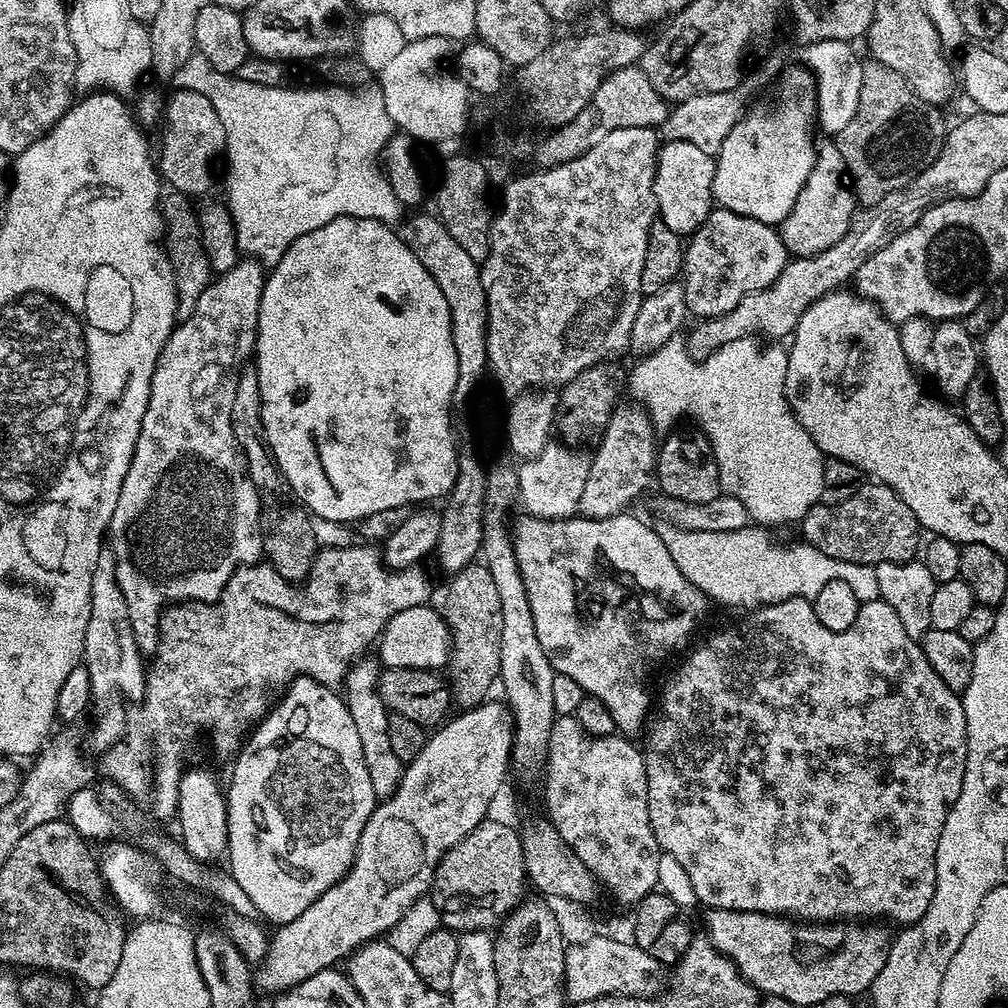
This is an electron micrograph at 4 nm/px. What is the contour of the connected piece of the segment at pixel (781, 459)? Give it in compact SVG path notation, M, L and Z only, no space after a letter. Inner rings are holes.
M675 335L671 337L665 344L662 345L662 347L658 347L658 349L648 355L645 355L644 357L641 357L638 360L638 364L631 370L629 376L628 376L628 388L626 384L626 392L628 395L628 392L630 394L629 399L633 403L639 404L640 407L643 407L644 410L648 414L649 418L649 424L653 427L653 429L660 434L666 434L669 433L673 428L671 428L682 416L690 415L692 416L699 424L701 430L699 431L703 434L703 437L705 440L707 440L709 447L712 449L712 456L715 458L715 464L718 466L718 474L719 474L719 482L721 491L725 495L730 495L732 497L736 497L739 499L740 502L743 503L744 506L746 506L749 515L751 516L751 519L762 526L771 526L770 524L782 524L784 522L792 522L792 524L799 522L815 505L816 503L819 503L821 501L821 492L824 489L824 461L825 456L821 449L818 447L818 445L814 442L812 438L810 438L810 434L806 433L805 428L801 425L800 422L798 422L796 416L792 412L792 408L788 404L788 397L785 394L785 380L786 380L786 366L788 365L788 354L787 349L782 346L766 346L762 348L761 344L763 344L761 341L758 341L755 337L748 337L746 339L735 339L734 342L728 342L724 343L723 346L716 348L714 351L708 353L707 356L698 358L693 358L690 355L690 350L687 346L687 341L681 336L681 335Z

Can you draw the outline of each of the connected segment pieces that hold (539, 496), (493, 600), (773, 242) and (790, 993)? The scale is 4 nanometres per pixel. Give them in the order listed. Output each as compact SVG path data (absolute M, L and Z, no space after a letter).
M549 442L534 459L519 465L518 500L520 504L524 503L523 511L529 516L540 516L544 520L566 520L579 513L590 460L575 447L557 443Z
M483 562L468 564L455 573L448 584L442 615L452 631L452 654L446 665L450 688L456 691L456 700L465 709L475 708L497 683L500 674L500 647L502 646L502 601L490 570Z
M713 207L684 249L682 285L687 311L696 318L711 318L734 310L746 294L773 284L789 259L788 248L773 225L724 207Z
M709 908L703 913L706 935L712 944L723 952L725 956L736 964L736 969L742 973L748 981L756 987L757 992L764 996L777 996L778 998L786 998L793 1006L810 1006L814 1002L822 1002L822 998L830 998L831 996L847 996L856 998L859 992L867 993L872 987L874 978L878 978L878 974L883 968L886 968L886 958L890 951L890 936L888 940L888 932L883 928L880 922L797 922L795 919L789 918L787 915L771 916L765 912L739 912L738 910L722 910L721 908Z

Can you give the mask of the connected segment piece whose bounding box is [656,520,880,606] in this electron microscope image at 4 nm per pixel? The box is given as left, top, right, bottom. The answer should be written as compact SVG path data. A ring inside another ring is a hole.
M662 520L657 523L656 529L663 544L670 551L674 564L681 570L697 589L709 599L714 598L724 604L748 604L750 606L763 606L776 604L779 601L789 600L790 597L802 597L812 599L817 596L818 590L822 590L827 583L832 581L846 582L854 592L854 596L861 603L879 599L878 580L876 569L873 565L842 562L841 559L830 558L816 547L797 542L790 546L772 544L767 532L760 526L749 526L741 531L686 531L677 528L676 525Z

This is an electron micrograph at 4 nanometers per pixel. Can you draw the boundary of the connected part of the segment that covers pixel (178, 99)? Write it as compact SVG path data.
M189 88L173 91L162 110L162 144L157 155L156 168L161 179L173 191L194 198L204 193L212 184L210 164L227 149L226 130L213 103L204 94Z

